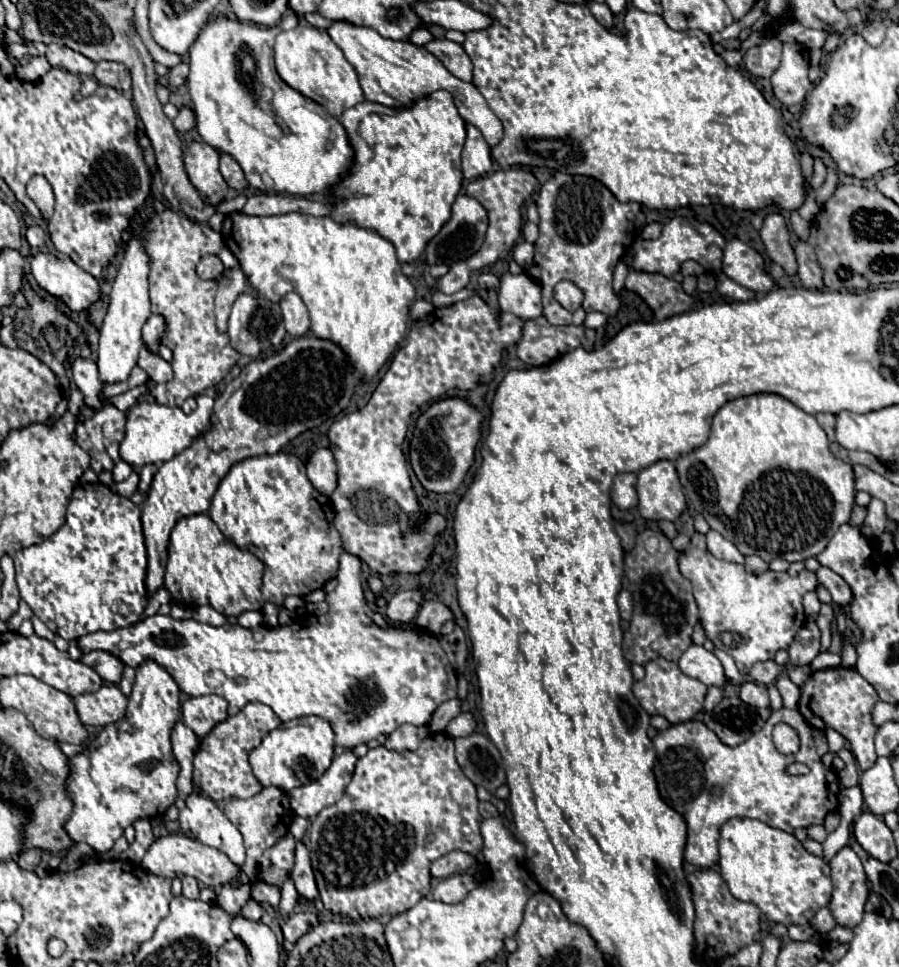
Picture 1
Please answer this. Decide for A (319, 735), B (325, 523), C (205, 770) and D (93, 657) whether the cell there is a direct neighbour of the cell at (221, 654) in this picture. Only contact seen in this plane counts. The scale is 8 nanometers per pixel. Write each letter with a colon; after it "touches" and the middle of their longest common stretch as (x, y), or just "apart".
A: touches (320, 718)
B: touches (338, 565)
C: touches (262, 704)
D: touches (108, 652)

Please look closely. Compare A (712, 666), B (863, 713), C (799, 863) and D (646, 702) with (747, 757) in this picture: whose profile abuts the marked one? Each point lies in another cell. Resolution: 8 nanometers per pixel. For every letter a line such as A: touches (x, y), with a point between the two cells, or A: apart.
A: apart
B: touches (803, 719)
C: touches (748, 818)
D: touches (684, 721)

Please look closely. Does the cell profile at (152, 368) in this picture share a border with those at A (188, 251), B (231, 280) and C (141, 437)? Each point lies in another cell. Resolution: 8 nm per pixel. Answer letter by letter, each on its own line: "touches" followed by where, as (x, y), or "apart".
A: touches (169, 380)
B: apart
C: apart

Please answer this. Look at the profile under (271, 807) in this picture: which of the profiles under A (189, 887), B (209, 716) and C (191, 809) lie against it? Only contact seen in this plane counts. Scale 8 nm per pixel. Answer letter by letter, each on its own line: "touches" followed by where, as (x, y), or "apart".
A: apart
B: apart
C: touches (239, 831)

